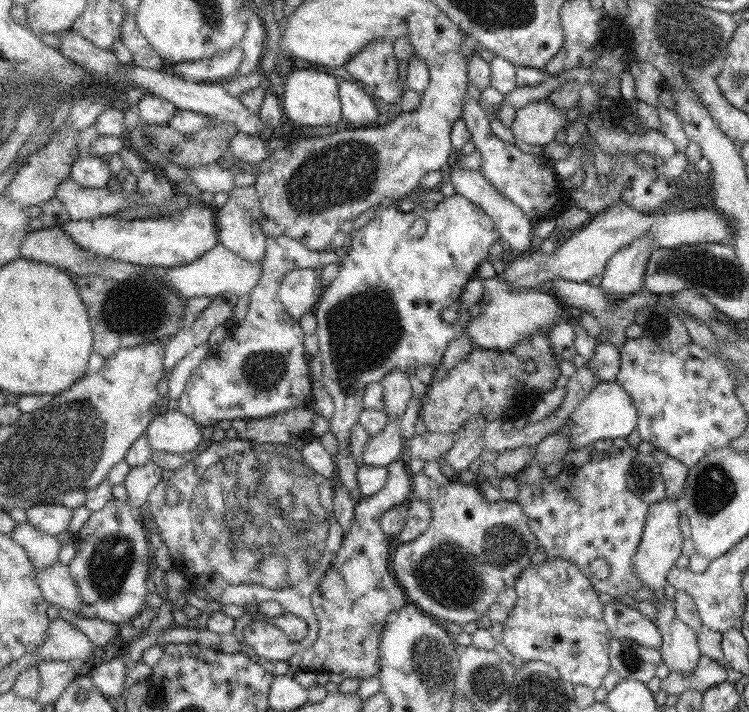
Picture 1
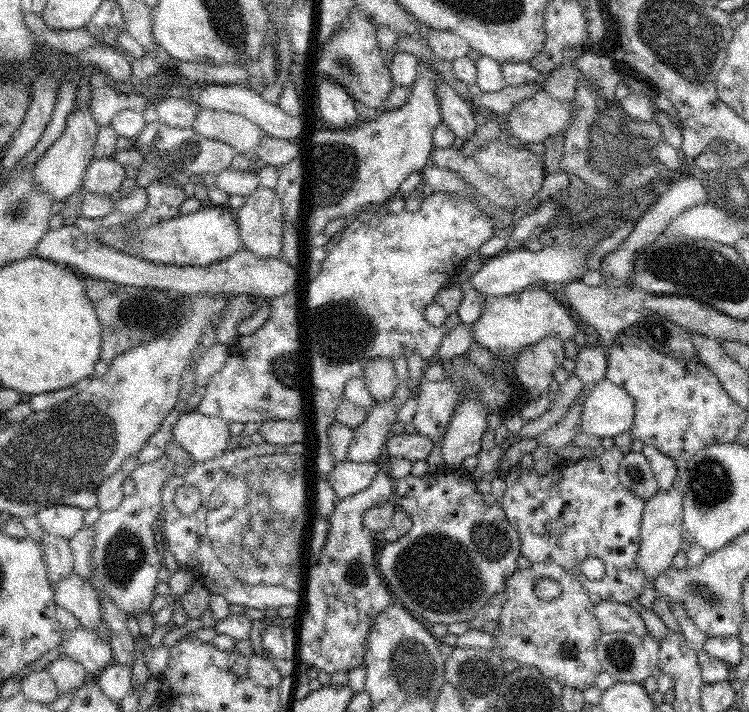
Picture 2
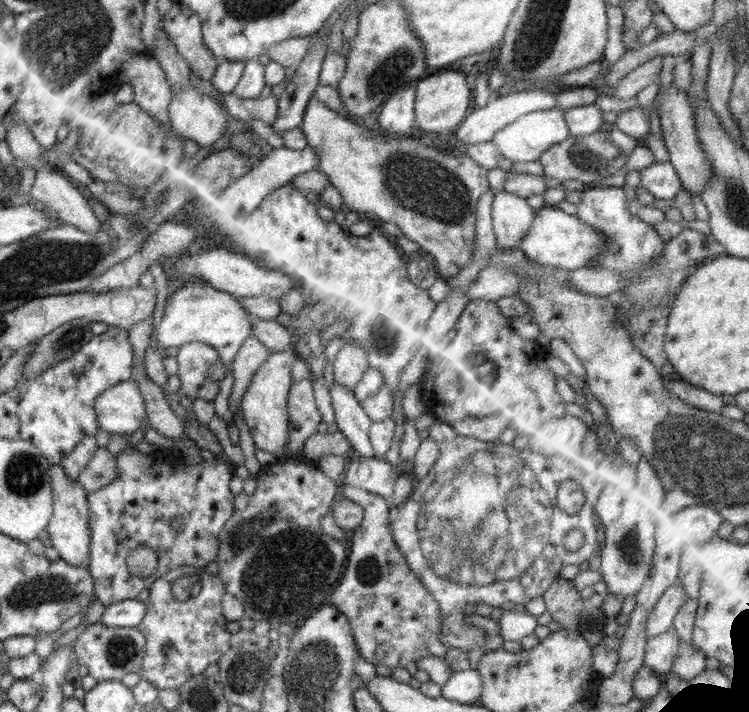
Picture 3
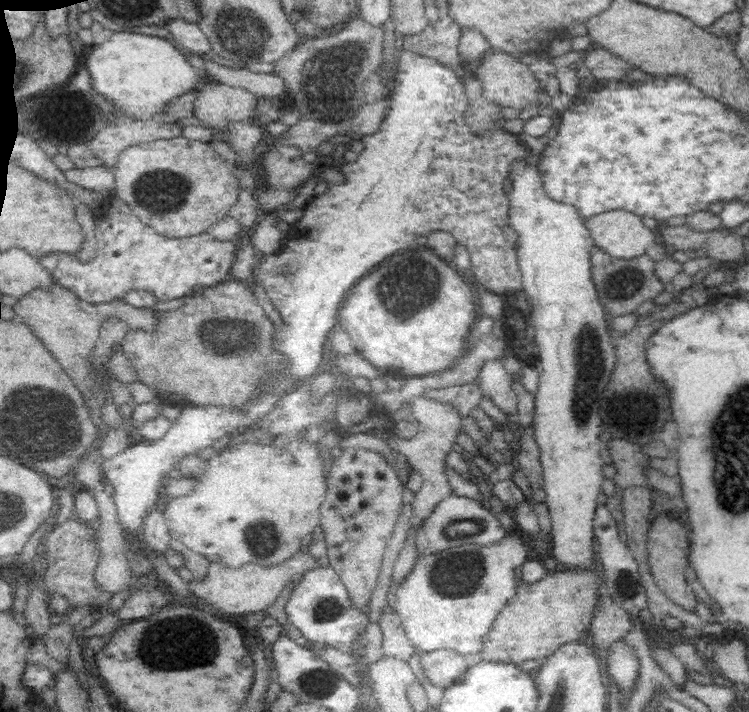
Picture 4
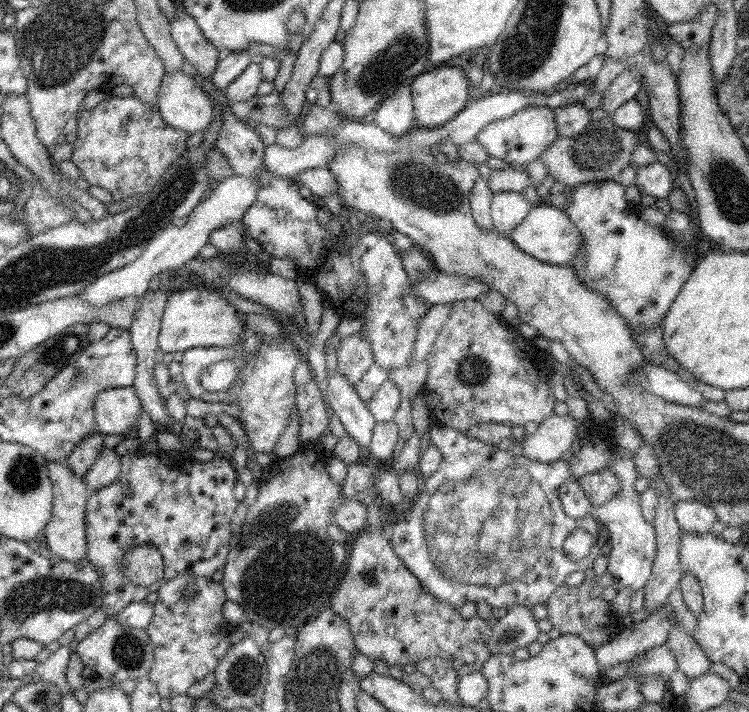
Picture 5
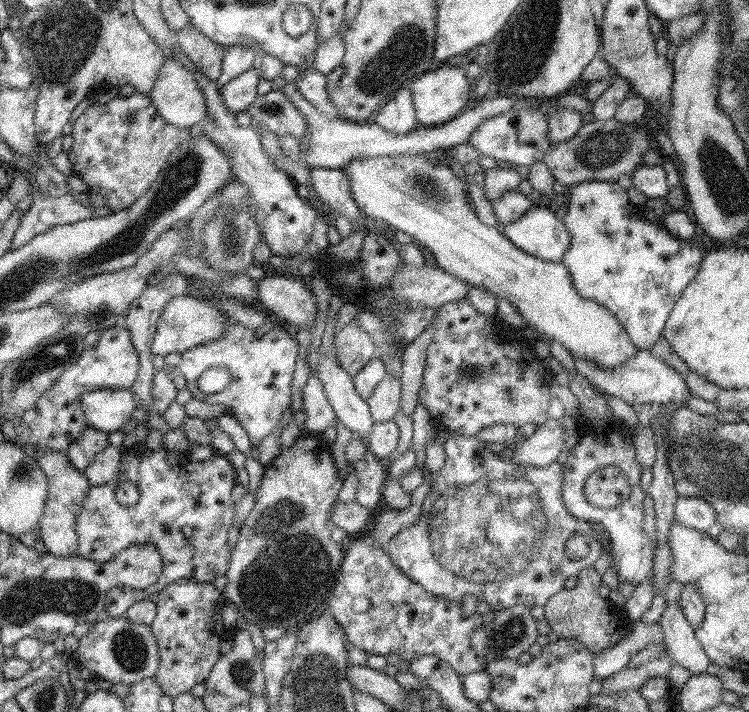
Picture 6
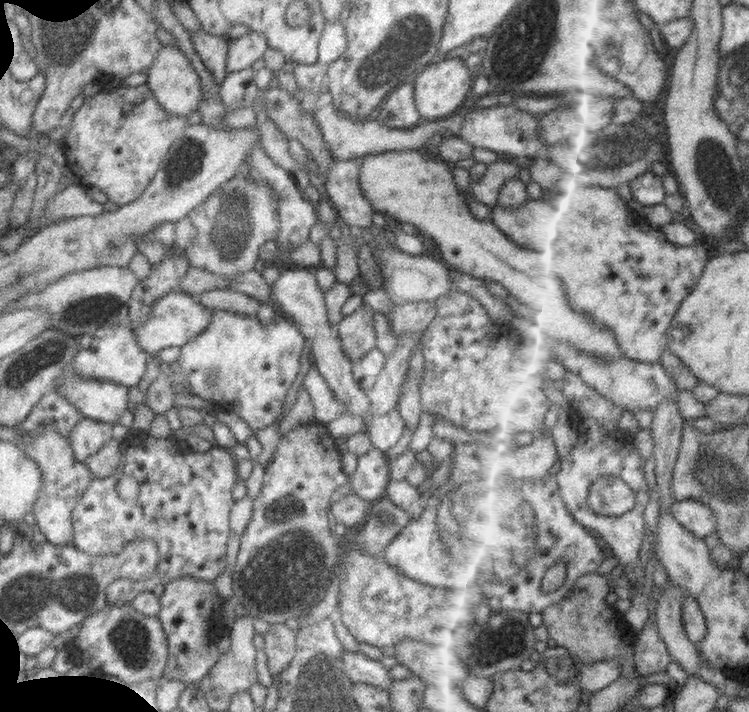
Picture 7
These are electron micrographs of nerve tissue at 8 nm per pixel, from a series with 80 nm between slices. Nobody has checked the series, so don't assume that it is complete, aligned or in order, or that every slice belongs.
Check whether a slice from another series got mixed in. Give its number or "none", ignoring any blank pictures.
4

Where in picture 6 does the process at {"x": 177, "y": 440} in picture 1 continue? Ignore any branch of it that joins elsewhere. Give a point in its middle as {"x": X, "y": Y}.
{"x": 545, "y": 447}

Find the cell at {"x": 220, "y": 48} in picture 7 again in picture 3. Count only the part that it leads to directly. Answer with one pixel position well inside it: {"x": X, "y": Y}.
{"x": 184, "y": 27}

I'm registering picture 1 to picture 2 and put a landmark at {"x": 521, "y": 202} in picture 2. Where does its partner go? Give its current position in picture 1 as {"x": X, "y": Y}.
{"x": 532, "y": 203}

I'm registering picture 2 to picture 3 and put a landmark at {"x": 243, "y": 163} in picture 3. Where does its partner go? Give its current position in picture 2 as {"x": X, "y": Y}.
{"x": 497, "y": 159}

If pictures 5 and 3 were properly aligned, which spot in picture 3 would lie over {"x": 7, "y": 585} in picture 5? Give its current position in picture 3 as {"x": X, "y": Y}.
{"x": 3, "y": 582}

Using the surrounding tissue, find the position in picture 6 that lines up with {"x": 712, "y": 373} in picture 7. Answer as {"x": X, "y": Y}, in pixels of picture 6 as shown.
{"x": 713, "y": 366}

